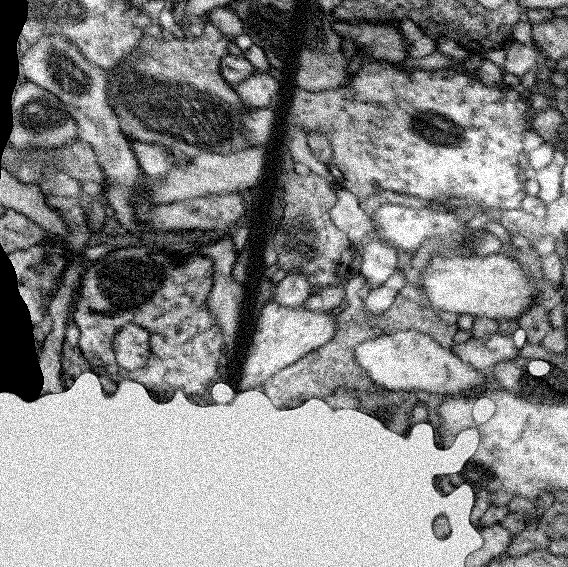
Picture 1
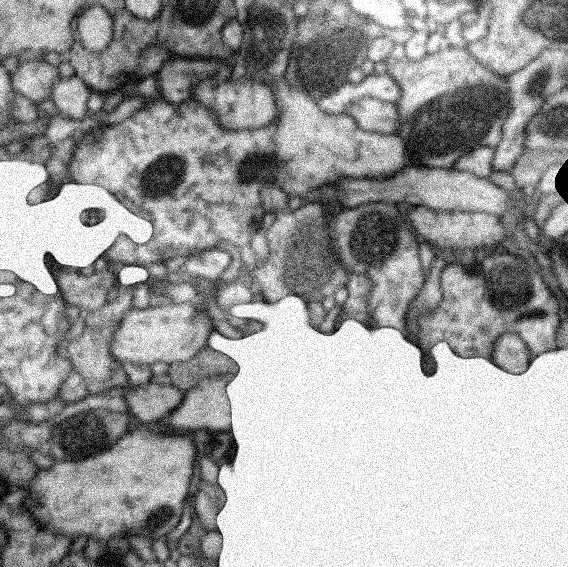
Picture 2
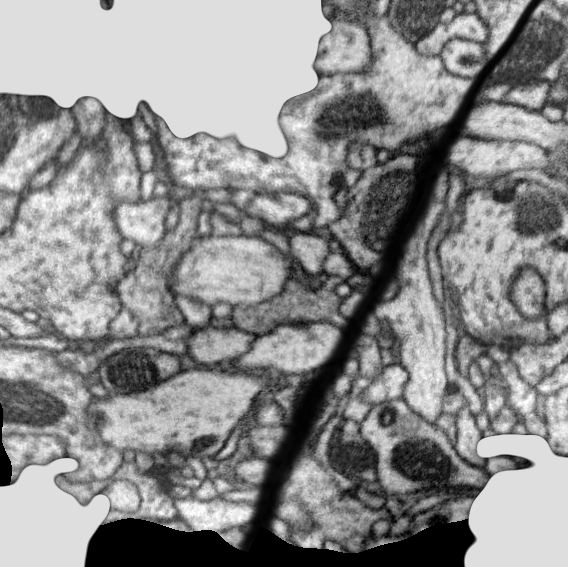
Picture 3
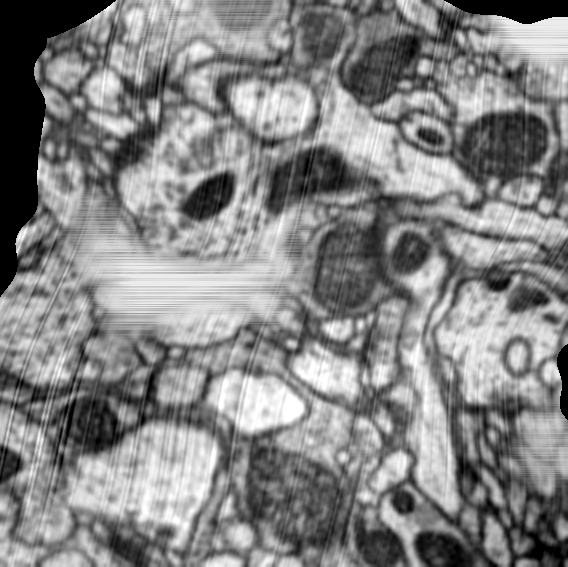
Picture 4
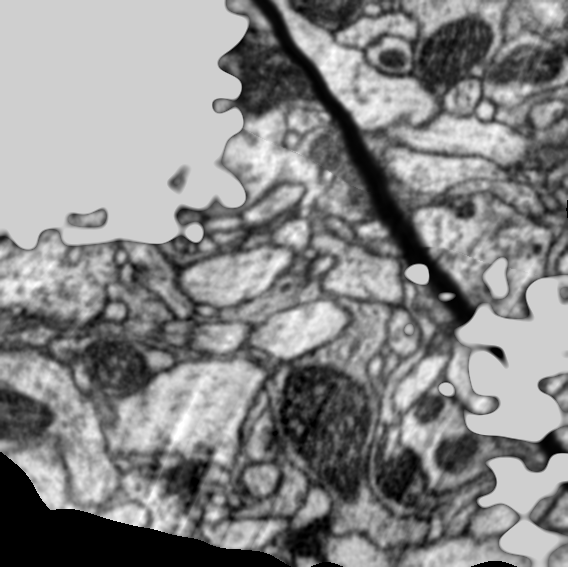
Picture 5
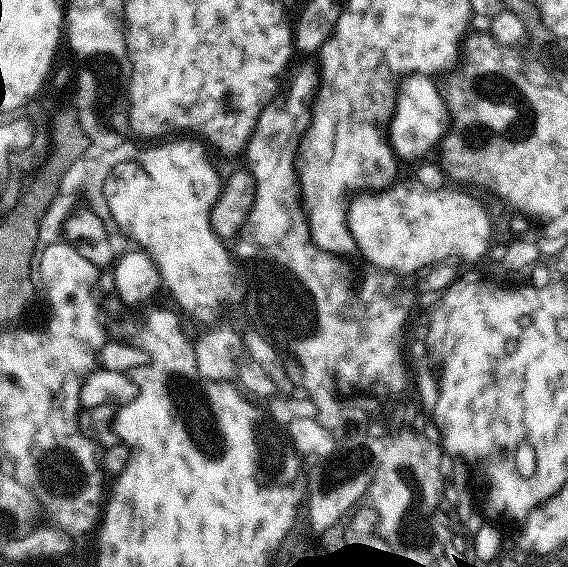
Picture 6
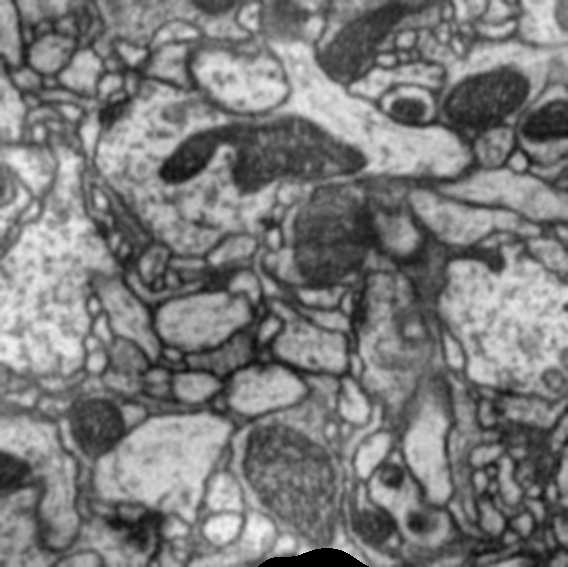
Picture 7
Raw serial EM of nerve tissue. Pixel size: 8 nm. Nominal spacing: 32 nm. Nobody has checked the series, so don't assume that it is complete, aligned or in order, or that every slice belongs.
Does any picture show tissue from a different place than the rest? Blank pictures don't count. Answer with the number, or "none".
6

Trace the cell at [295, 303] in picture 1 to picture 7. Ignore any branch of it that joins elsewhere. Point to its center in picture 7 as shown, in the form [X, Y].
[321, 298]

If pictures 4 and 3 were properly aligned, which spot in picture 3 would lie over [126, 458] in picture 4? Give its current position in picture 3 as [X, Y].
[166, 398]

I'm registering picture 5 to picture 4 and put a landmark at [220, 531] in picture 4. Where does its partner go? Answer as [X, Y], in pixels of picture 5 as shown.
[259, 441]

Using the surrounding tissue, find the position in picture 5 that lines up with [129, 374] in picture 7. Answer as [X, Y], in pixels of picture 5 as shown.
[153, 324]

